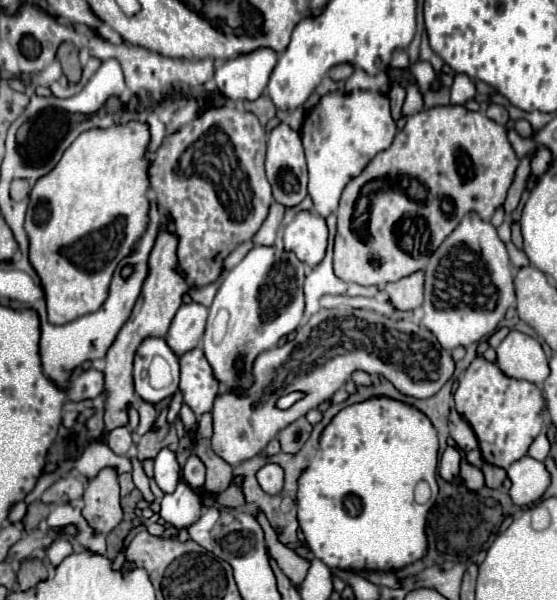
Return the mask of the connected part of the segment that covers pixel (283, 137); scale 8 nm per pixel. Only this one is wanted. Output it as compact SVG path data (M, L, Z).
M281 122L269 132L267 140L267 180L273 188L273 198L283 206L295 206L307 196L307 166L305 166L305 152L301 144L299 132L295 132L289 124Z

